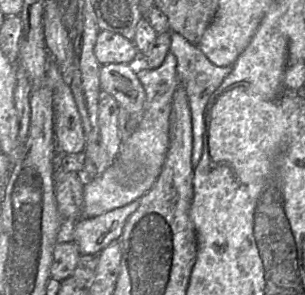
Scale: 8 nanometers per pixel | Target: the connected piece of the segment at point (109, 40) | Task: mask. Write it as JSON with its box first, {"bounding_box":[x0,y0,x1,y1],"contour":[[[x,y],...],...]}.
{"bounding_box":[94,31,140,66],"contour":[[[110,31],[98,32],[94,55],[100,65],[128,64],[137,66],[140,64],[140,53],[133,41]]]}

